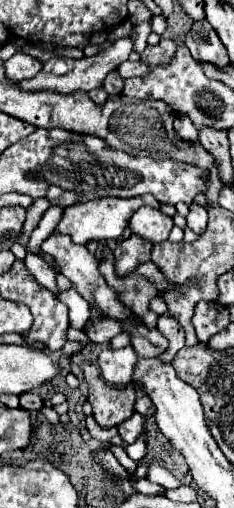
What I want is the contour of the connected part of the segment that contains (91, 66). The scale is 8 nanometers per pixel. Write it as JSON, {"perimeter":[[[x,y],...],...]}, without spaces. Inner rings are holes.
{"perimeter":[[[127,36],[127,38],[121,38],[121,40],[115,40],[111,46],[107,46],[107,50],[101,50],[99,54],[91,56],[91,58],[79,58],[79,60],[73,60],[73,58],[65,58],[65,66],[67,66],[67,72],[65,74],[55,74],[55,62],[57,58],[51,58],[49,62],[43,64],[41,72],[37,76],[33,76],[31,80],[23,80],[23,82],[17,82],[23,90],[55,90],[55,92],[63,92],[63,94],[69,94],[69,92],[75,92],[75,90],[83,90],[83,92],[89,92],[89,90],[95,90],[103,84],[103,78],[115,70],[121,62],[125,62],[129,58],[129,54],[133,52],[133,38]]]}

